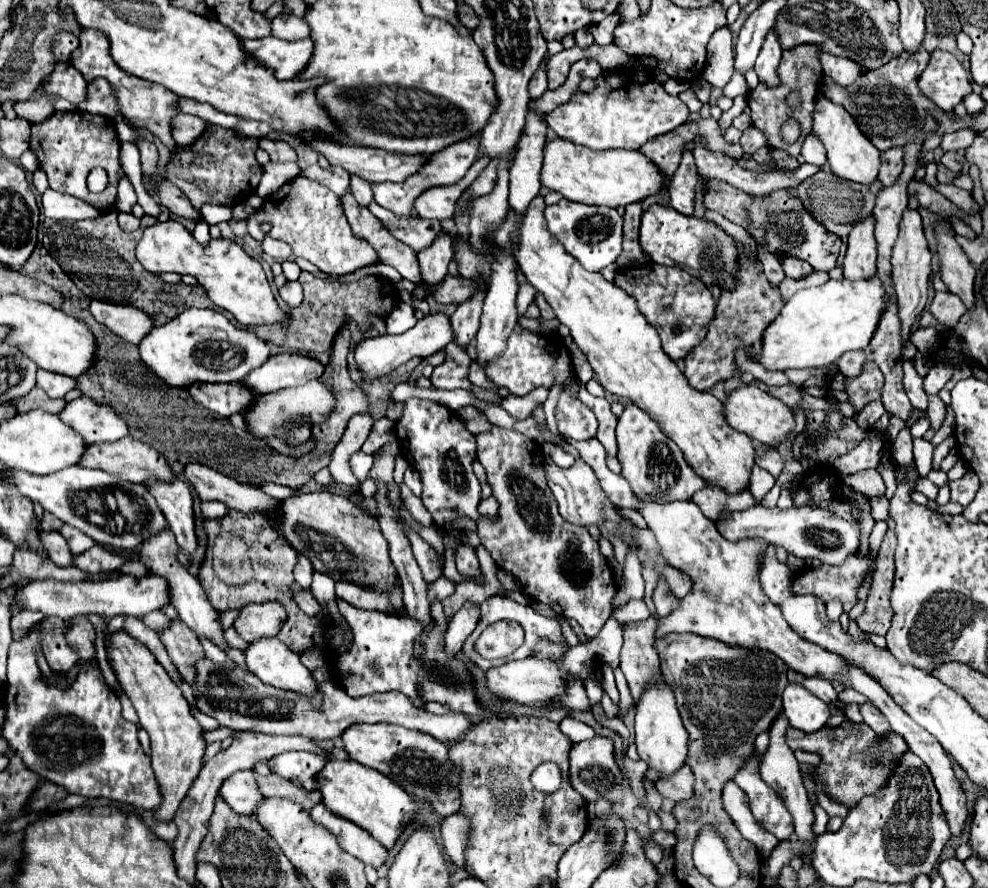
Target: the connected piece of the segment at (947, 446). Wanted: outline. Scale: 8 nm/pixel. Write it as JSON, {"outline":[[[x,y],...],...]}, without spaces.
{"outline":[[[950,435],[948,439],[944,439],[938,447],[934,447],[934,463],[932,463],[934,469],[940,469],[940,461],[942,461],[954,447],[956,447],[956,439],[954,439],[952,435]]]}

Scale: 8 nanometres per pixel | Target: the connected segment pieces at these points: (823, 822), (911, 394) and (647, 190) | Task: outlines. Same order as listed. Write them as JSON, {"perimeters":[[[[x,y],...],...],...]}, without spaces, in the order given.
{"perimeters":[[[[816,805],[814,807],[814,815],[816,815],[816,823],[814,823],[814,833],[816,835],[820,835],[820,833],[824,833],[826,831],[826,825],[828,825],[828,815],[826,815],[826,811],[820,807],[820,805]]],[[[904,357],[904,389],[910,399],[910,403],[916,409],[926,409],[928,407],[928,395],[922,385],[922,377],[914,369],[914,361]]],[[[554,139],[544,147],[544,167],[542,185],[562,193],[570,201],[586,205],[606,205],[606,207],[626,207],[630,203],[642,203],[644,199],[658,195],[666,189],[668,177],[640,151],[592,151],[582,145],[574,145],[564,139]]]]}

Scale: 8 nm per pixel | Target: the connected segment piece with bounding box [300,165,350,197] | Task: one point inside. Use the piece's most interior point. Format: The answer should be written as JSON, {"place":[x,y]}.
{"place":[335,178]}

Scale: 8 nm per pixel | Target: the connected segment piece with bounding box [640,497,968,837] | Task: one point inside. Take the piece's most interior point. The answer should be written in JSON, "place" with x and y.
{"place":[727,603]}

